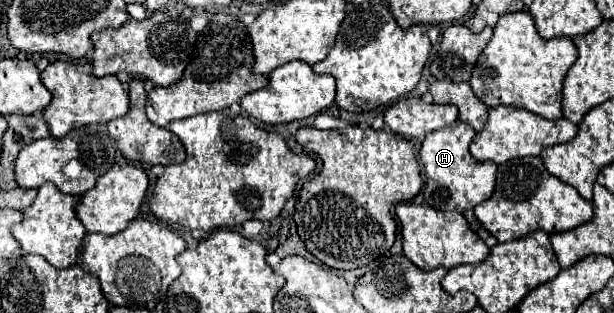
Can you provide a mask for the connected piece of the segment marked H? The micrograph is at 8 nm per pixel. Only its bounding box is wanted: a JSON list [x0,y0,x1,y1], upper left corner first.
[420,120,496,212]

